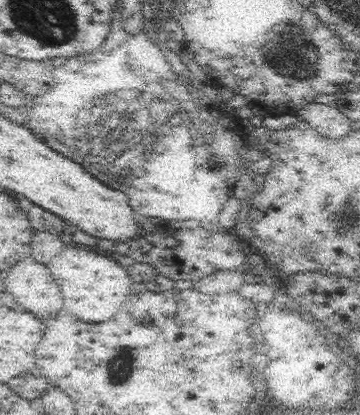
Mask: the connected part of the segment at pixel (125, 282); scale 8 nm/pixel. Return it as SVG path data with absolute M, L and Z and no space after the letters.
M71 246L59 252L51 262L51 274L55 284L59 284L63 294L65 310L73 312L85 322L105 322L115 316L119 306L124 304L130 294L131 278L127 271L126 260L111 260L103 254L85 250L81 246Z

